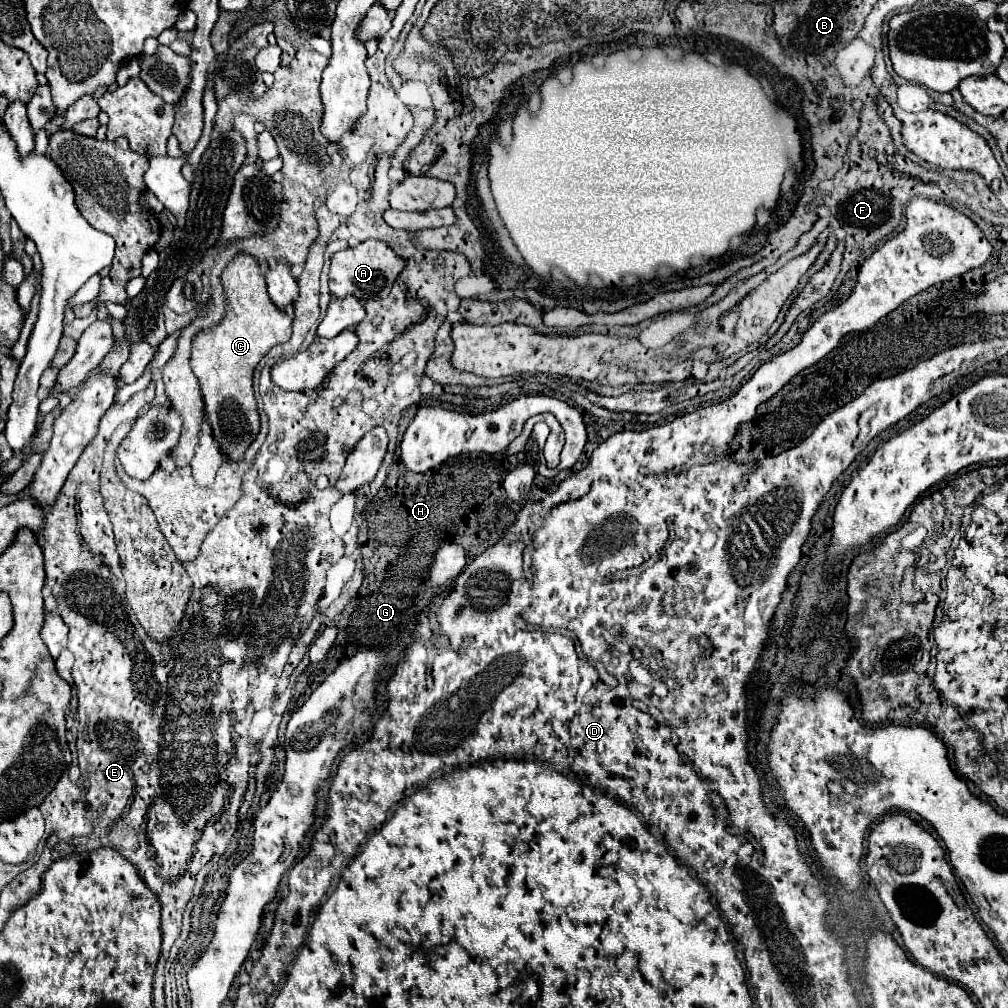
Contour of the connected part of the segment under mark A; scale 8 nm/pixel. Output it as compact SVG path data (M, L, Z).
M365 240L355 248L335 252L329 266L329 292L337 298L355 296L361 304L367 300L381 300L389 294L397 274L403 270L403 260L381 240Z

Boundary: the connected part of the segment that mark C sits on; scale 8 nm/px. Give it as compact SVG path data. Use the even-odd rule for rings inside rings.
M239 252L225 266L221 284L225 294L225 316L217 326L195 334L191 346L191 366L201 384L205 412L221 450L229 458L241 460L247 446L259 432L259 414L253 396L253 370L275 344L291 338L291 316L271 302L259 262L247 252Z

